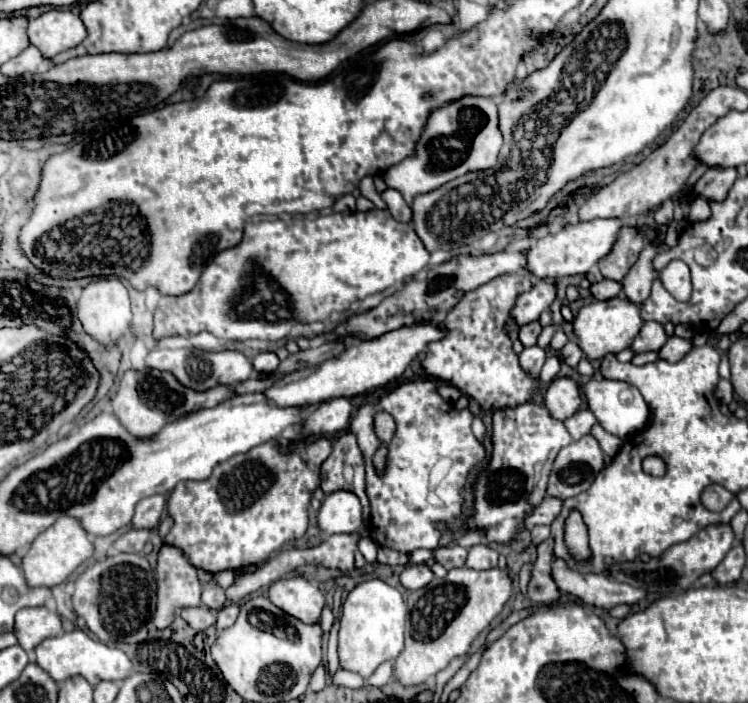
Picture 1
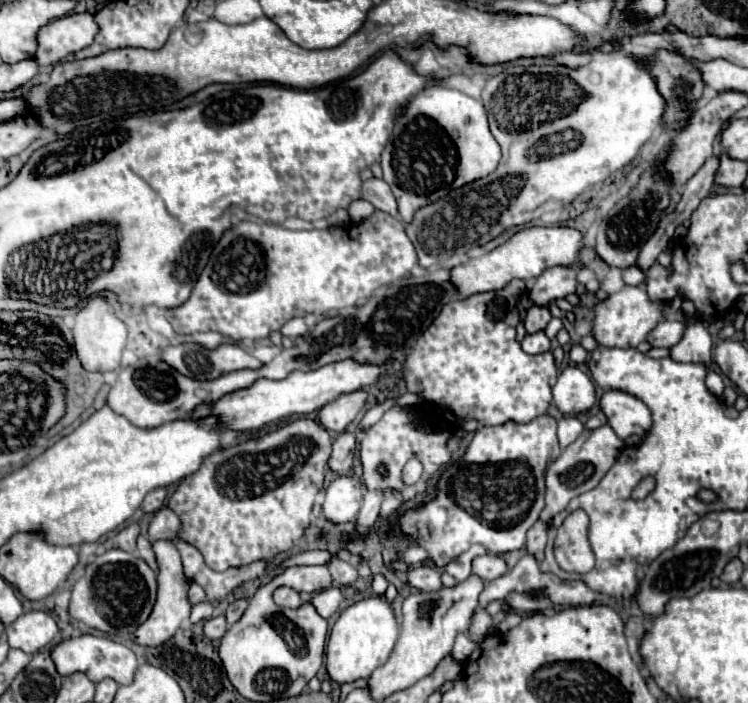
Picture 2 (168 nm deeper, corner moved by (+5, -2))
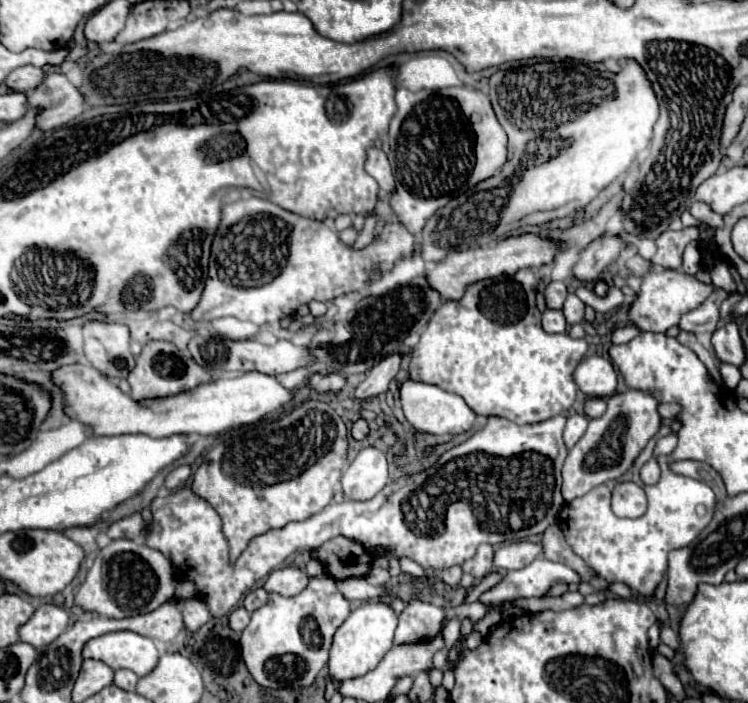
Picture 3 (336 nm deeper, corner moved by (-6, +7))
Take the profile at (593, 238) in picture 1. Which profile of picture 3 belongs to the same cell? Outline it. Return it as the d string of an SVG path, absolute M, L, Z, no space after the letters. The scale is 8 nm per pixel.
M525 234L517 238L505 238L499 240L495 246L487 248L469 248L469 250L453 250L449 256L435 264L433 270L425 272L427 284L441 294L443 300L459 300L467 288L467 284L495 278L501 274L515 274L521 268L539 268L541 264L549 264L557 252L561 252L563 246L553 240L541 240L539 236Z

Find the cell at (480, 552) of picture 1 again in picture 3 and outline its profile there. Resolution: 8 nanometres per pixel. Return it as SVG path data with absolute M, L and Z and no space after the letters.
M523 540L523 542L507 544L495 552L495 566L503 568L503 570L525 568L529 562L533 562L541 554L543 554L543 546L535 544L535 542Z

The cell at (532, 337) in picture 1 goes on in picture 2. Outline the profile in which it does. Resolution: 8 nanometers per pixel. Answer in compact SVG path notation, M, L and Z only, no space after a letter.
M532 305L526 313L526 319L524 319L524 327L526 327L526 333L538 333L538 331L544 331L544 327L548 325L550 321L550 311L548 307L536 307Z

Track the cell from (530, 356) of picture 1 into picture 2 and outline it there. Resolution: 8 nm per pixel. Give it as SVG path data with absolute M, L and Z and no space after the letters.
M540 331L540 333L534 333L534 335L526 335L524 341L522 341L522 349L524 349L524 353L528 353L528 355L546 353L546 351L550 351L550 341L548 341L548 337L544 335L544 331Z

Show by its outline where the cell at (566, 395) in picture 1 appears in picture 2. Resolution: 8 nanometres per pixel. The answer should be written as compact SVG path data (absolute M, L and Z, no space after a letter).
M566 367L558 375L556 385L552 387L552 397L558 411L566 415L588 411L596 403L594 385L590 377L578 367Z

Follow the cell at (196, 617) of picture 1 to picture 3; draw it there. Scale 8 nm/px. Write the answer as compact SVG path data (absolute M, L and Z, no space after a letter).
M239 606L239 608L235 608L235 610L231 612L231 616L229 616L229 626L231 626L235 632L241 632L241 630L245 630L245 626L249 624L249 618L251 618L251 614L249 614L243 606Z

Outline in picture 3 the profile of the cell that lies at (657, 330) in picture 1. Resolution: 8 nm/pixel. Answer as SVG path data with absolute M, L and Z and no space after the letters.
M719 290L719 292L715 292L715 296L711 296L711 300L707 300L707 304L703 304L703 308L697 308L695 312L687 312L687 316L683 316L679 322L681 330L693 332L693 334L715 332L717 324L721 320L719 306L725 300L725 296L727 296L727 292Z

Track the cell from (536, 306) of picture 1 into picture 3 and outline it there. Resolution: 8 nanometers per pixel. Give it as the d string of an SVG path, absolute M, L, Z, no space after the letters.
M601 236L593 240L583 250L579 262L575 264L573 276L577 276L581 282L597 280L599 274L617 260L623 248L625 248L625 240L621 236Z

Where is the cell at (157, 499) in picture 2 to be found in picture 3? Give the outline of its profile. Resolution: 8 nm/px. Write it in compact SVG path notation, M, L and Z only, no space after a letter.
M187 464L179 466L179 468L175 468L175 470L169 472L169 476L165 478L165 486L169 490L177 490L177 488L181 488L187 482L189 476L191 476L191 466L187 466Z

